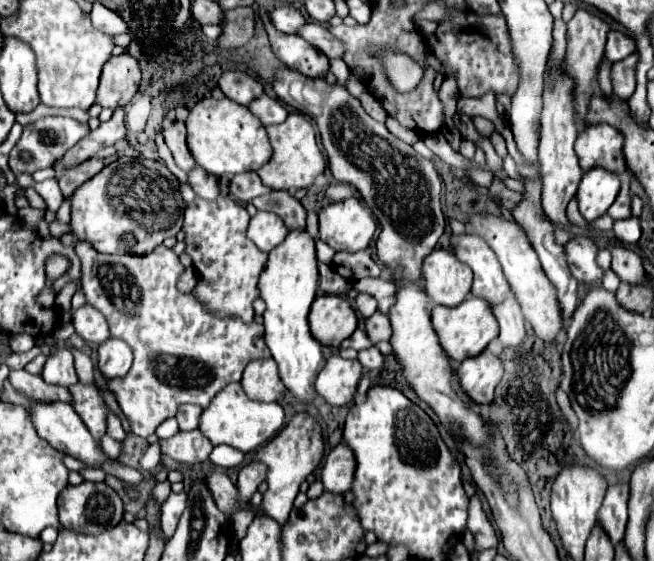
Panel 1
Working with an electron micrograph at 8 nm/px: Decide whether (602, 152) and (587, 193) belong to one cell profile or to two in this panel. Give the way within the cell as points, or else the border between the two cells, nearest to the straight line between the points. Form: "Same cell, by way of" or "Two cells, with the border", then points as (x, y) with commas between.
Two cells, with the border (585, 171), (601, 166), (603, 169), (610, 170), (610, 172), (619, 175)

